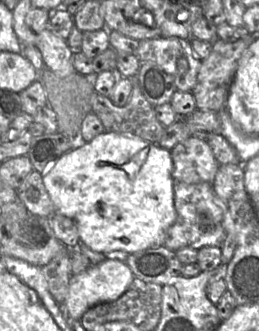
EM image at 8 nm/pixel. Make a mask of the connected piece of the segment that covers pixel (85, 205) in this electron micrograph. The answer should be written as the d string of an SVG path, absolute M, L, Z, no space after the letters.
M104 132L89 142L79 143L79 145L74 146L71 150L59 157L43 173L43 183L54 204L55 213L67 216L73 219L76 223L80 237L80 243L85 244L94 251L104 254L110 253L112 251L125 251L127 253L134 253L147 248L163 246L167 230L176 220L173 189L174 179L172 172L173 162L171 152L169 150L134 136L116 132Z

